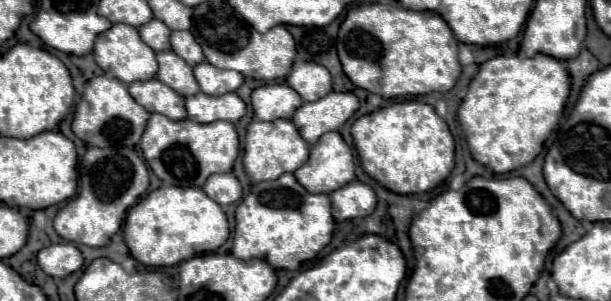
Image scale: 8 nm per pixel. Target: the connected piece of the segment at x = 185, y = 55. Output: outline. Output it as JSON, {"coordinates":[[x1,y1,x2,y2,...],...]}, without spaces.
{"coordinates":[[173,31,171,33,171,47,191,67,195,67,195,65,205,61,203,49,199,47,199,43,195,43,195,37,191,35,191,31]]}

